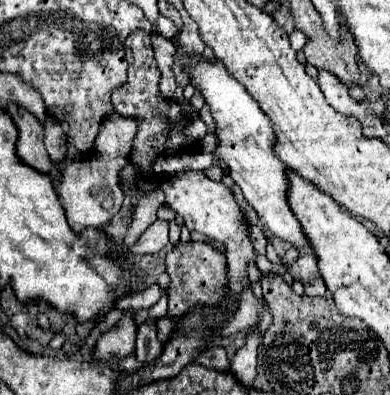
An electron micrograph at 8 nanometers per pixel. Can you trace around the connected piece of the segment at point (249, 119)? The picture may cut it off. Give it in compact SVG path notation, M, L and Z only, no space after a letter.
M183 52L181 56L183 66L189 74L189 82L203 96L203 102L209 106L211 116L215 120L217 148L213 150L213 156L227 164L229 176L233 178L235 184L239 184L245 200L253 206L261 224L273 236L291 242L295 248L307 248L309 242L305 240L305 234L301 232L301 226L287 204L289 182L285 176L285 164L273 152L275 136L271 120L261 112L259 104L247 94L243 84L237 82L219 60L191 56L189 52Z

